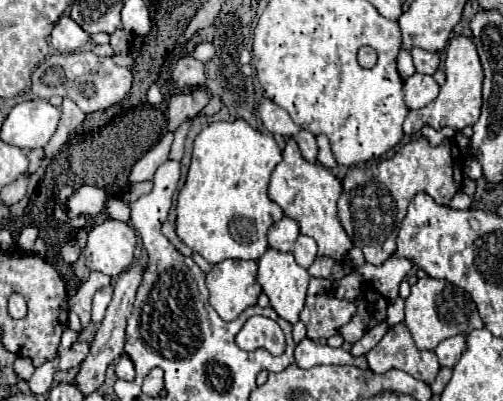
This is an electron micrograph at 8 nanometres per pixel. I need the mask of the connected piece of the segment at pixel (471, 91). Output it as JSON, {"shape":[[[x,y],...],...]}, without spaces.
{"shape":[[[455,35],[449,41],[447,59],[445,59],[445,73],[447,73],[447,81],[441,87],[441,91],[435,99],[435,105],[431,104],[427,107],[427,111],[433,110],[435,117],[429,117],[427,123],[433,125],[435,129],[443,129],[443,127],[463,129],[467,125],[475,125],[479,119],[479,109],[481,109],[483,69],[481,69],[481,61],[477,57],[477,49],[471,39],[467,39],[463,35]]]}

